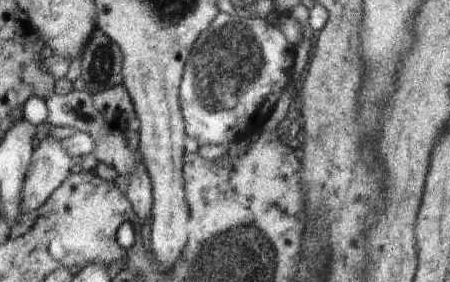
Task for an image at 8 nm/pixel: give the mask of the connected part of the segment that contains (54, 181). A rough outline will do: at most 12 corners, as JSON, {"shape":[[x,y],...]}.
{"shape":[[62,140],[35,142],[20,197],[42,207],[71,174]]}

